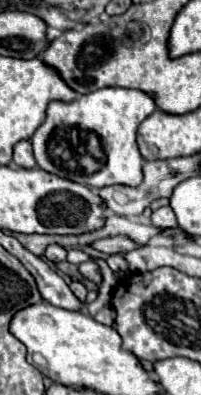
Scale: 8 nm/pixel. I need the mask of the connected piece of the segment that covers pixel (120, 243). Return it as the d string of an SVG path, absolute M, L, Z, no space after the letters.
M110 236L110 238L102 238L102 240L92 242L92 246L104 254L126 254L136 248L136 242L132 242L126 236Z

